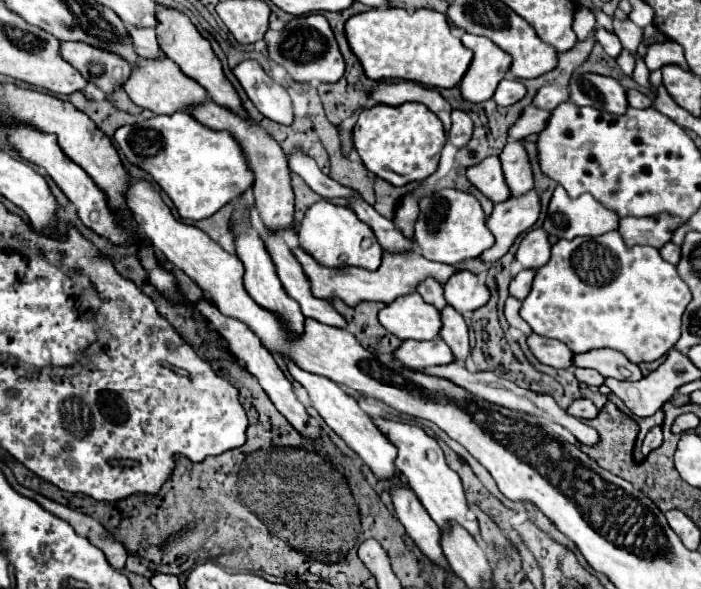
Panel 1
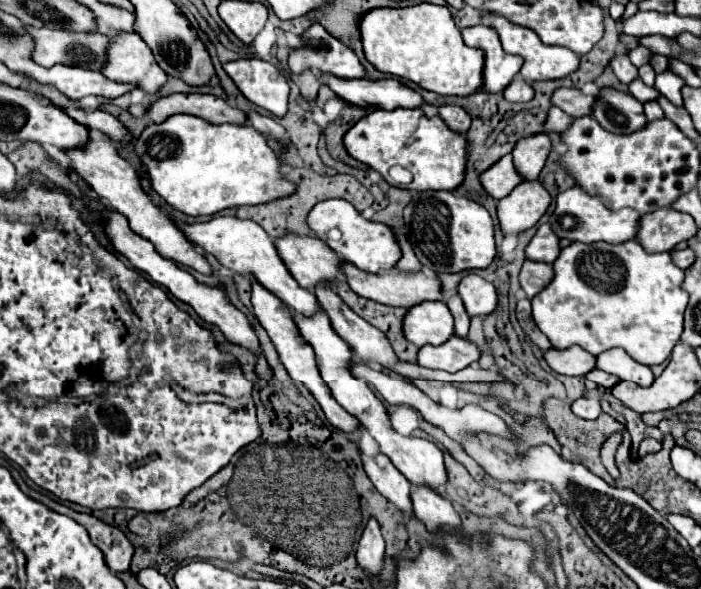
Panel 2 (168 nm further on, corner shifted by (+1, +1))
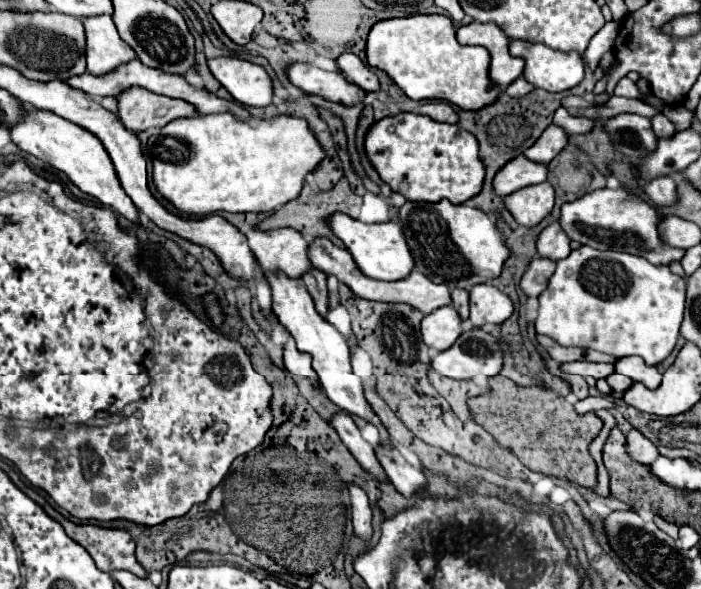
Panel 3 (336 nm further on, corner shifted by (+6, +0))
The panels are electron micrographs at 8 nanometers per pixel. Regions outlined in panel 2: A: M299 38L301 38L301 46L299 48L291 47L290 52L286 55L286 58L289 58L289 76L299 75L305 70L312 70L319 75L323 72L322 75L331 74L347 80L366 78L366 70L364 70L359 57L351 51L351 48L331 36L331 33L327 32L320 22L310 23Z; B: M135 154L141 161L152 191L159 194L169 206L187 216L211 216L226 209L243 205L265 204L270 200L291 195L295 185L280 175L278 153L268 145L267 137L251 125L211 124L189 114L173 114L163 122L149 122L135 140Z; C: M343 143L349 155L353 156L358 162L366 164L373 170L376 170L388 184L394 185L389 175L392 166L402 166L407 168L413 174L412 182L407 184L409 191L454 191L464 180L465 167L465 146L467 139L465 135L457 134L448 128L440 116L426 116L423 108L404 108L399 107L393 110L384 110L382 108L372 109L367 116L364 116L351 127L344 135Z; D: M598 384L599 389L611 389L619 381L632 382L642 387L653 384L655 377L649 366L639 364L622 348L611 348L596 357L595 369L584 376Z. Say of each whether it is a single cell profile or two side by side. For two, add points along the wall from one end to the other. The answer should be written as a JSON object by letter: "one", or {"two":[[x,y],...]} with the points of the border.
{"A":"one","B":"one","C":"one","D":{"two":[[595,369],[598,368],[606,371],[615,375],[620,380]]}}

